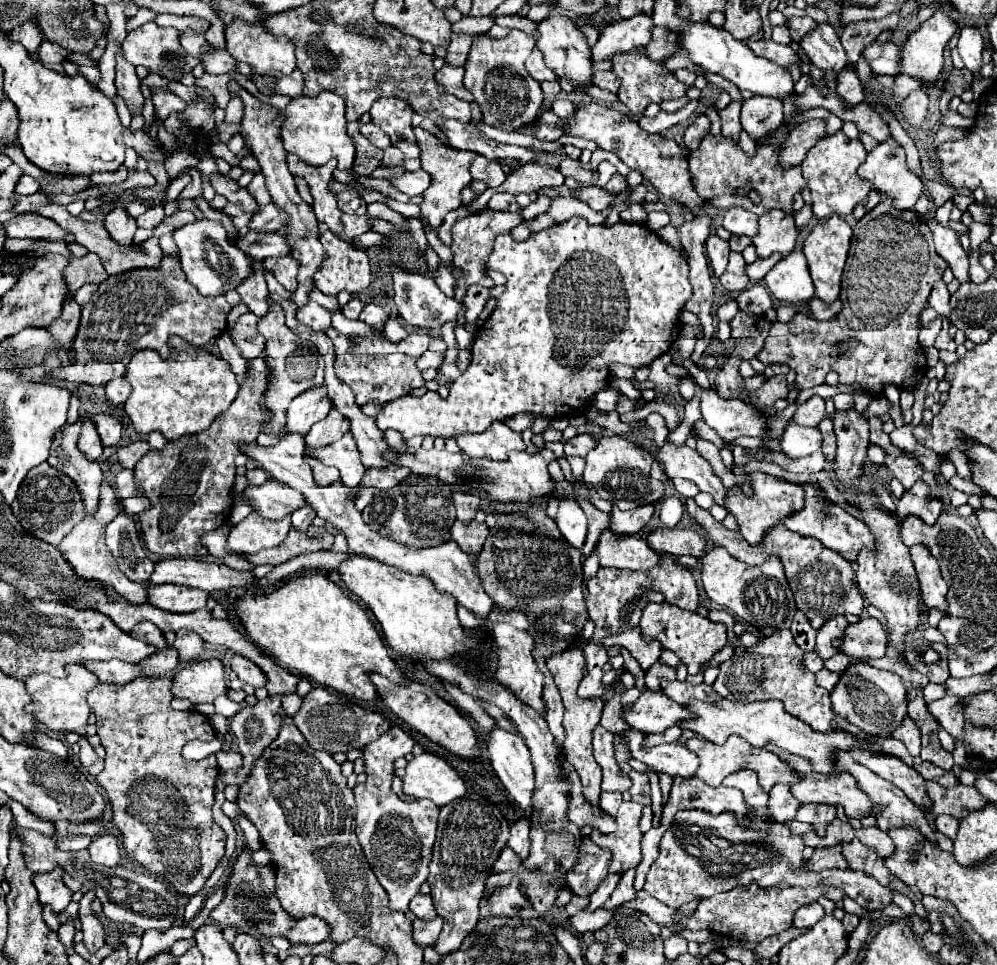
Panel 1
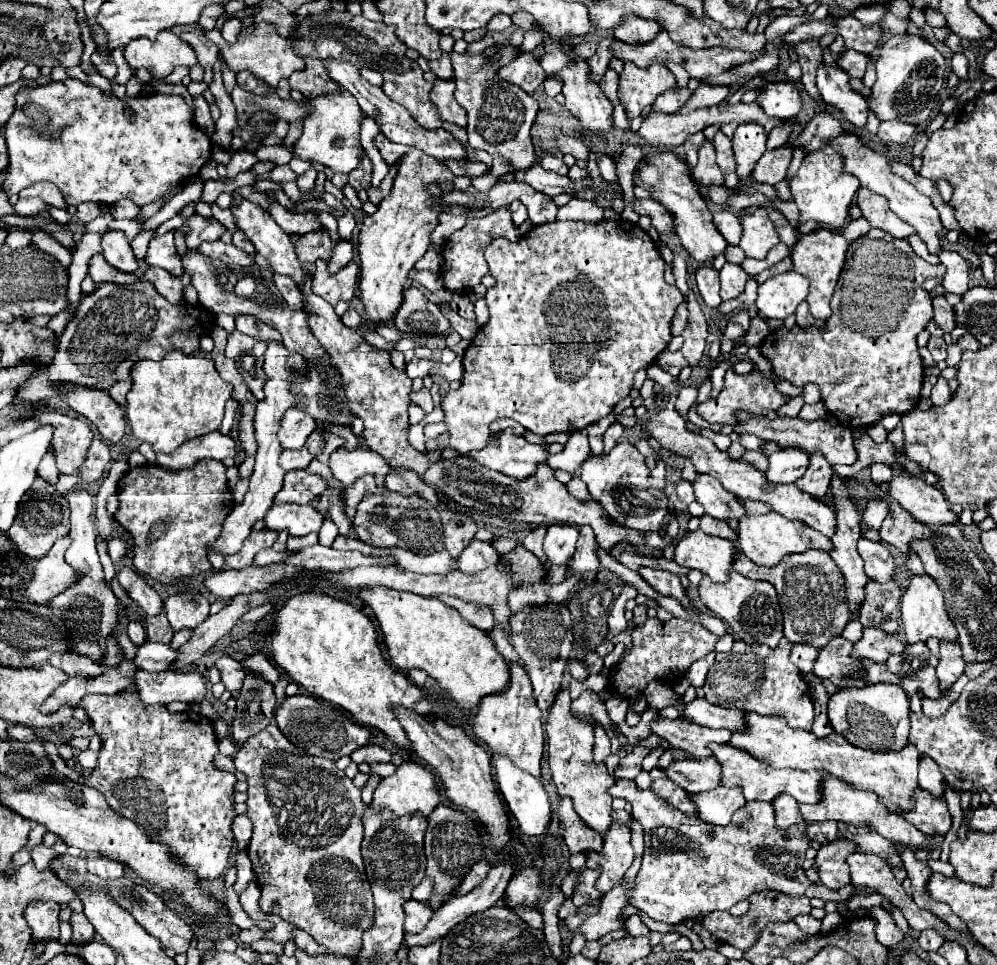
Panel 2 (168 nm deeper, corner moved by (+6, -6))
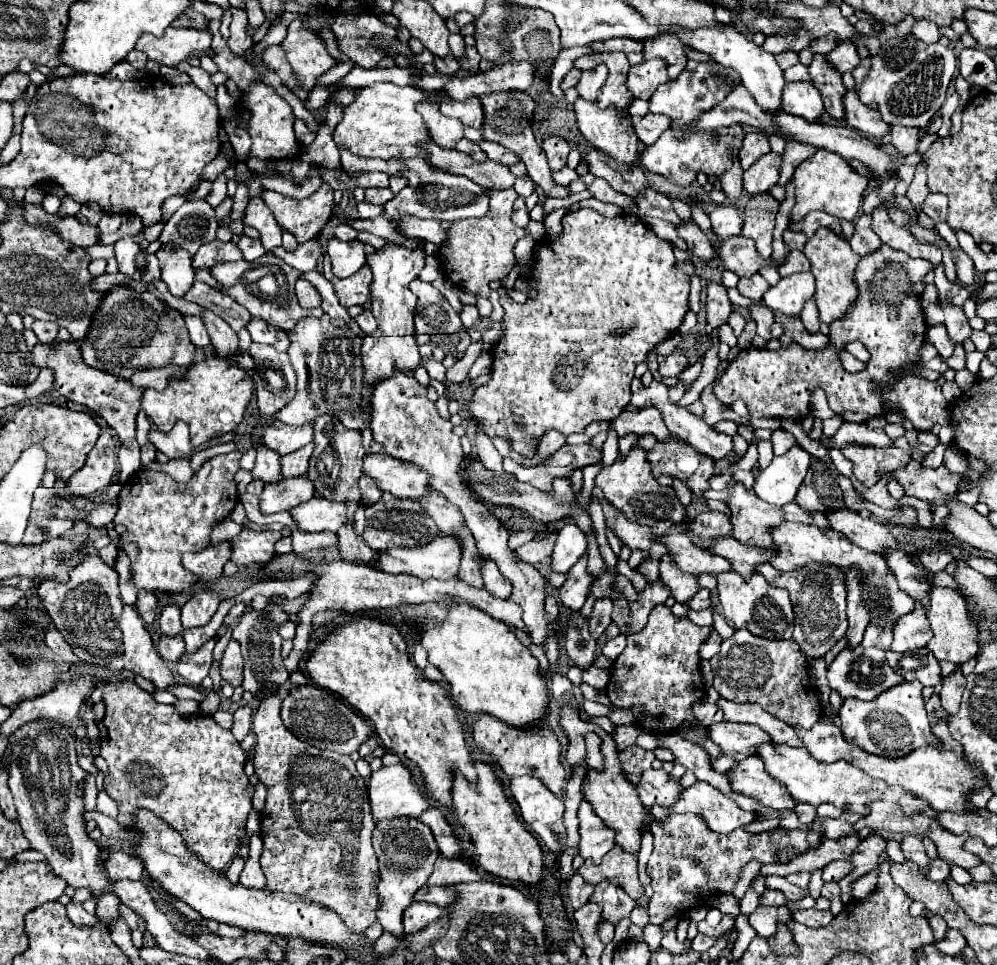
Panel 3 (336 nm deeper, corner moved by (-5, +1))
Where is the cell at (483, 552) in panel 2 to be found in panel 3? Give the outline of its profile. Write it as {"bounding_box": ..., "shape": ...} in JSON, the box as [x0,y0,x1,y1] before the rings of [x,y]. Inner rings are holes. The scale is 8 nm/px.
{"bounding_box":[483,561,511,599],"shape":[[[485,561],[483,567],[483,581],[485,581],[485,589],[499,599],[509,599],[511,595],[511,581],[507,581],[507,577],[503,577],[499,573],[499,569],[495,569],[495,565],[491,565],[491,561]]]}

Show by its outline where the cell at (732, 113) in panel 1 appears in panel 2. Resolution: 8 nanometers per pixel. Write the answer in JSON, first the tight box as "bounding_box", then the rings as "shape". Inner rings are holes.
{"bounding_box":[714,132,738,188],"shape":[[[716,132],[714,136],[714,148],[716,148],[716,162],[720,166],[720,170],[724,172],[724,186],[734,188],[738,184],[738,176],[736,176],[736,160],[734,160],[734,150],[730,144],[730,138],[724,132]]]}

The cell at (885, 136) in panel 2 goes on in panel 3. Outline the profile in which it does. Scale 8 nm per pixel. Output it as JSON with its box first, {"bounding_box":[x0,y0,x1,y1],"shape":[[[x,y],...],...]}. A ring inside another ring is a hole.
{"bounding_box":[891,125,921,155],"shape":[[[901,125],[891,127],[891,145],[901,155],[915,153],[919,139],[921,139],[921,129],[907,129],[907,127],[901,127]]]}

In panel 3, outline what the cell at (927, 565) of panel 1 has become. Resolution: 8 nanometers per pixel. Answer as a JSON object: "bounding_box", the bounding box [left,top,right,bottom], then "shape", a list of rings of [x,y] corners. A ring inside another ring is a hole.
{"bounding_box":[927,587,979,665],"shape":[[[931,587],[931,603],[927,607],[927,619],[931,623],[933,639],[927,645],[927,649],[939,659],[939,661],[951,661],[955,665],[961,665],[979,653],[979,629],[973,621],[973,617],[967,611],[967,601],[953,591],[945,587]]]}

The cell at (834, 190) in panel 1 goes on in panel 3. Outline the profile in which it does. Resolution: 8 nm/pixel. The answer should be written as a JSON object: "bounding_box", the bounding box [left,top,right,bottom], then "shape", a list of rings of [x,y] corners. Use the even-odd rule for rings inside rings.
{"bounding_box":[789,149,867,223],"shape":[[[819,149],[813,157],[803,161],[793,173],[793,183],[795,207],[789,215],[791,223],[801,221],[809,211],[823,211],[839,219],[853,221],[861,209],[861,201],[867,189],[867,181],[863,181],[863,177],[859,177],[857,173],[851,173],[851,169],[847,169],[847,161],[827,149]]]}

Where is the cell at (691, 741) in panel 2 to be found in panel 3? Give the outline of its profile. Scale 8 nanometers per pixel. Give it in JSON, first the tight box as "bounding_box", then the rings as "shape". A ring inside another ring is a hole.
{"bounding_box":[709,723,773,761],"shape":[[[717,723],[709,727],[711,739],[723,749],[727,757],[743,761],[749,755],[757,755],[757,747],[763,743],[773,743],[771,737],[757,725],[745,723]]]}

